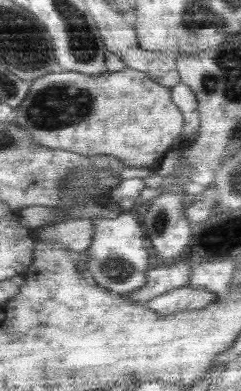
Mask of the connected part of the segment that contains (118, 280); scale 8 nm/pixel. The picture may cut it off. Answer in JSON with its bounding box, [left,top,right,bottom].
[88,211,148,295]

